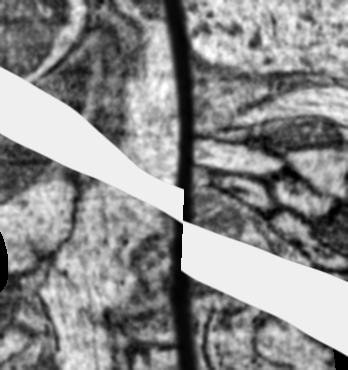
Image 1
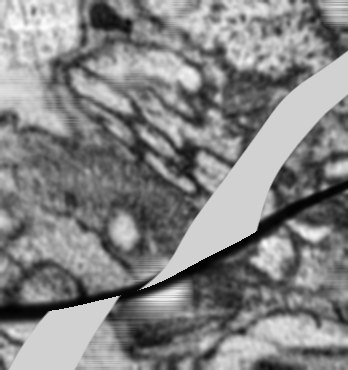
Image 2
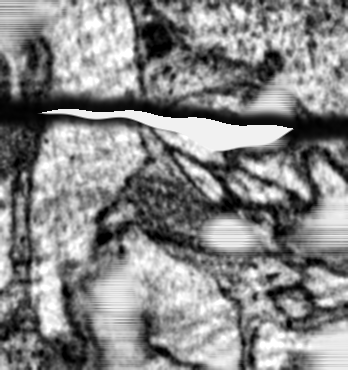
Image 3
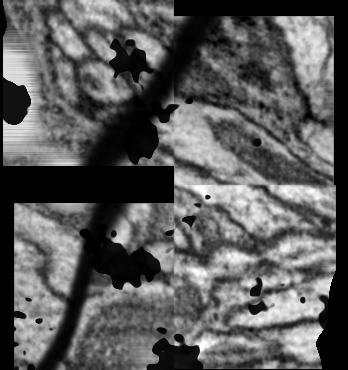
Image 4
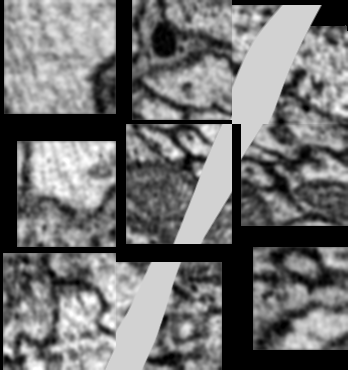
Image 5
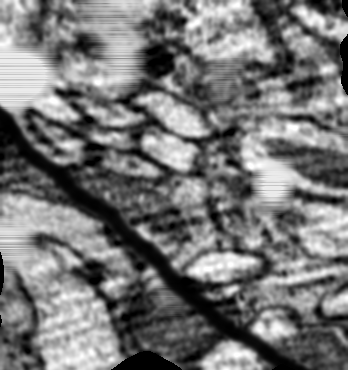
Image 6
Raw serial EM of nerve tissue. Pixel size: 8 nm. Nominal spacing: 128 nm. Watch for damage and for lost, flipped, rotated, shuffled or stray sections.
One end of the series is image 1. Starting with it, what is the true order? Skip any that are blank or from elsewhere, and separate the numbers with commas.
1, 3, 5, 2, 6, 4

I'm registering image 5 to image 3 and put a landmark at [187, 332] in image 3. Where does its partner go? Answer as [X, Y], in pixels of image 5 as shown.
[180, 342]

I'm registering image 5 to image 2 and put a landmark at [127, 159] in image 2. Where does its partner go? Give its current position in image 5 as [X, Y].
[133, 153]

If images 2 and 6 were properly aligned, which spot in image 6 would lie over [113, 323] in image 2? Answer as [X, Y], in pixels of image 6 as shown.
[140, 315]

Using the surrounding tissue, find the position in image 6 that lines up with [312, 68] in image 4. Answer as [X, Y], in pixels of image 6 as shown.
[316, 38]

